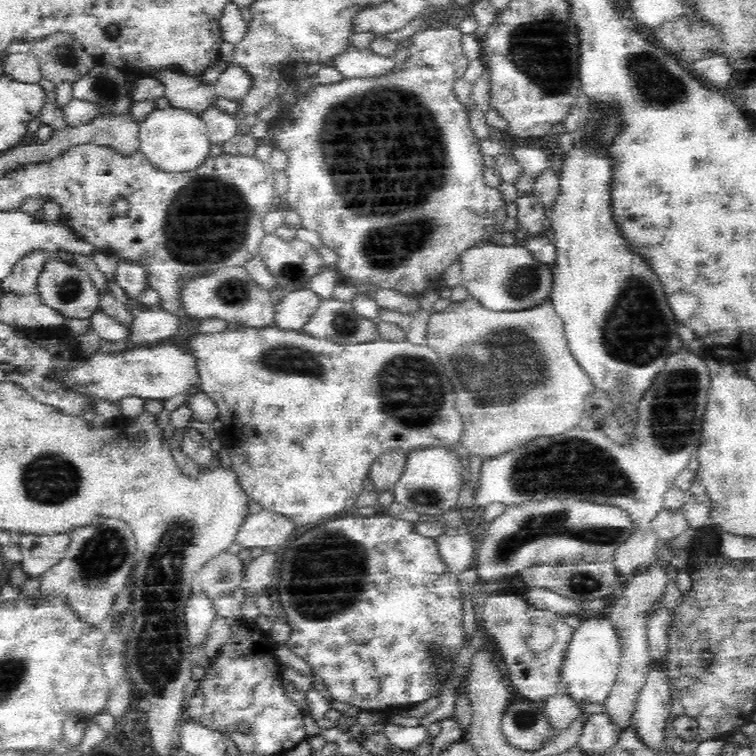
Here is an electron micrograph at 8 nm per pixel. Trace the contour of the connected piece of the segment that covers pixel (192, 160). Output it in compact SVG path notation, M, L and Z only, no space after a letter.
M155 108L139 124L139 151L164 172L194 170L210 156L210 145L211 142L204 132L204 121L200 115L186 108Z

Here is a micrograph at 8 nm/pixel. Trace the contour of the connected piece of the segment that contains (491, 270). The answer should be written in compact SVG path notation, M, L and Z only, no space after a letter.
M485 242L471 247L461 255L462 280L469 296L480 301L488 310L519 311L549 300L553 272L546 264L537 262L522 245L497 245Z

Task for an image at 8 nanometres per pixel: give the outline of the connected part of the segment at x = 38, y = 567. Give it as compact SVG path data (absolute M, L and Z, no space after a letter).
M70 532L56 534L22 533L20 546L23 569L29 574L29 577L40 578L49 568L64 558L70 541Z

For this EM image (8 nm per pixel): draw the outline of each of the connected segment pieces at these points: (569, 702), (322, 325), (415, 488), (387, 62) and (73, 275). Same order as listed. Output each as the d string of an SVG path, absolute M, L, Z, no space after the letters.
M562 690L550 696L543 703L544 710L548 714L548 720L559 730L559 734L567 730L569 726L584 714L581 704L576 703L570 693Z
M323 300L302 330L314 337L323 337L338 344L362 344L381 339L378 325L360 316L350 302Z
M424 448L410 450L407 464L396 484L392 486L395 502L408 510L414 510L418 514L426 516L439 516L446 510L462 504L460 499L463 490L464 466L461 458L454 448Z
M348 48L342 54L333 57L334 66L349 78L377 77L390 72L395 67L395 57L382 56L369 48L362 51Z
M53 257L41 270L36 282L36 292L40 295L44 305L56 309L64 318L88 318L95 314L100 297L90 281L90 275L77 268L72 263L63 262L58 257Z

